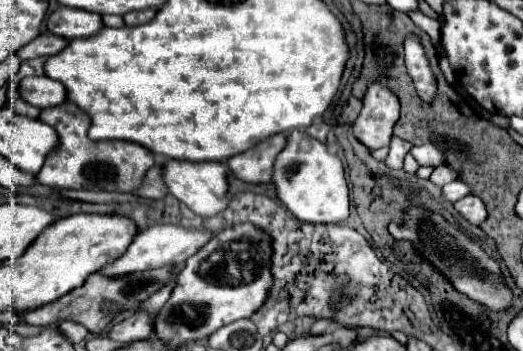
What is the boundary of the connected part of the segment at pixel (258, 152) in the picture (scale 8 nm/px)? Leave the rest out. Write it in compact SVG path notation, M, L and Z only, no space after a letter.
M276 133L258 143L256 147L238 153L228 159L228 167L232 173L244 183L268 183L272 181L274 161L278 153L286 147L288 133Z

